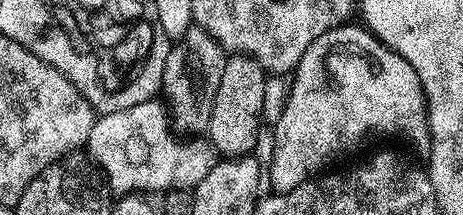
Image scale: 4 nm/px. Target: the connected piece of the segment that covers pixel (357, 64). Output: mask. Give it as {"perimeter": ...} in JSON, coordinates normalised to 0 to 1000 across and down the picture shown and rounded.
{"perimeter":[[[737,116],[713,135],[704,153],[695,153],[695,172],[687,172],[687,191],[678,191],[670,209],[670,228],[661,228],[661,247],[652,247],[639,326],[629,335],[626,400],[622,405],[622,465],[616,470],[616,507],[600,526],[605,558],[592,572],[596,665],[590,693],[592,735],[583,753],[590,893],[624,888],[644,860],[665,847],[667,833],[685,828],[702,786],[715,781],[708,772],[713,772],[732,721],[743,721],[749,702],[765,698],[793,628],[823,628],[829,647],[875,647],[886,679],[901,684],[909,712],[922,712],[933,693],[933,623],[924,595],[924,474],[916,447],[911,377],[903,358],[894,302],[886,302],[886,284],[877,284],[877,265],[868,265],[855,237],[842,233],[832,200],[823,200],[801,144],[778,116],[771,116],[771,126],[760,121],[762,116]]]}

